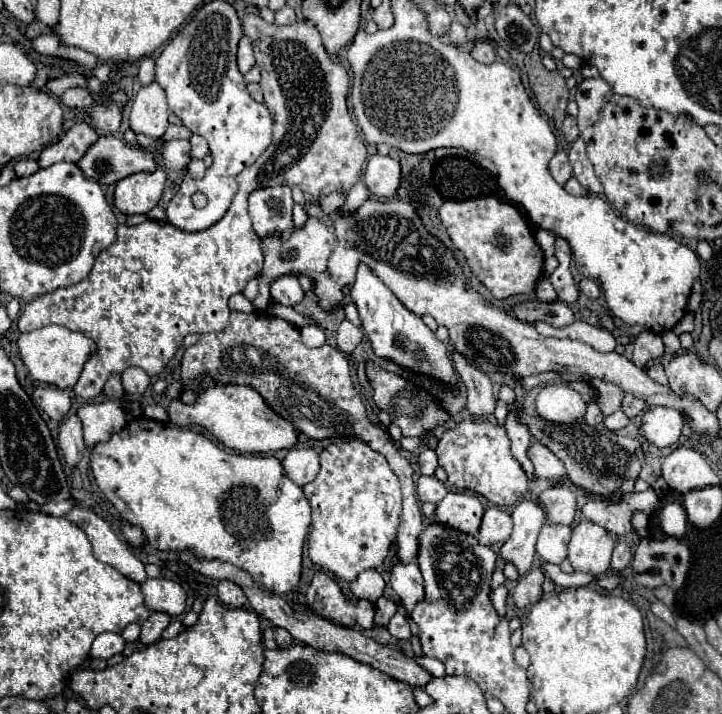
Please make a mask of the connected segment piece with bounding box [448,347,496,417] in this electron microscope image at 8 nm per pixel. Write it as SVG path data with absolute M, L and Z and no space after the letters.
M448 347L452 353L454 369L460 373L466 389L468 389L468 405L466 409L476 417L492 415L496 409L496 399L492 395L492 383L486 373L478 371L466 357L462 357L458 351Z

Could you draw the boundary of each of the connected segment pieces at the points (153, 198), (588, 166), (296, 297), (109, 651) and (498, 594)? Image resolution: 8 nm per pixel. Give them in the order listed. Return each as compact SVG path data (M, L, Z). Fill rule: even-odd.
M164 169L152 173L136 173L118 181L114 191L114 207L126 215L148 213L162 197L166 185Z
M580 137L570 145L568 155L570 155L570 165L572 165L572 171L574 171L574 177L590 193L600 195L604 189L602 189L602 185L600 185L600 181L598 181L598 177L596 177L596 173L592 169L592 163L590 163L590 159L586 155L586 145L584 145L584 141Z
M286 275L286 277L278 277L272 287L270 287L272 299L274 303L282 303L282 305L294 307L304 299L304 291L298 283L298 279L294 275Z
M100 633L90 649L90 657L96 659L110 659L116 653L122 653L124 639L118 633Z
M502 585L498 587L496 591L492 591L492 605L494 609L498 611L500 617L504 617L504 605L506 605L506 595L508 595L508 589Z

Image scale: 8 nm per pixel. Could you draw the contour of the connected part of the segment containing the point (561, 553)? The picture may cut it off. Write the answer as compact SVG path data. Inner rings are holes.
M546 523L540 531L540 535L538 535L536 555L542 561L560 565L566 559L566 547L568 547L570 535L572 535L570 525L550 525L550 523Z

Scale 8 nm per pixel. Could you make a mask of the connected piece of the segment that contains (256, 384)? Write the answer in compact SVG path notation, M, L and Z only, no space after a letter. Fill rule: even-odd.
M254 311L254 313L230 313L230 325L220 333L200 335L198 343L186 347L182 357L182 391L180 399L184 403L192 403L196 399L196 379L200 375L208 375L220 385L238 383L248 385L260 393L266 405L282 419L290 421L300 433L312 439L328 439L328 437L360 437L374 451L382 453L402 485L404 511L402 523L398 531L398 561L412 563L418 555L418 539L424 531L420 503L414 491L412 465L400 455L396 445L390 441L388 433L370 423L366 417L364 403L356 393L350 377L348 359L340 349L330 345L322 345L318 349L310 349L300 339L300 329L280 317L270 313Z

